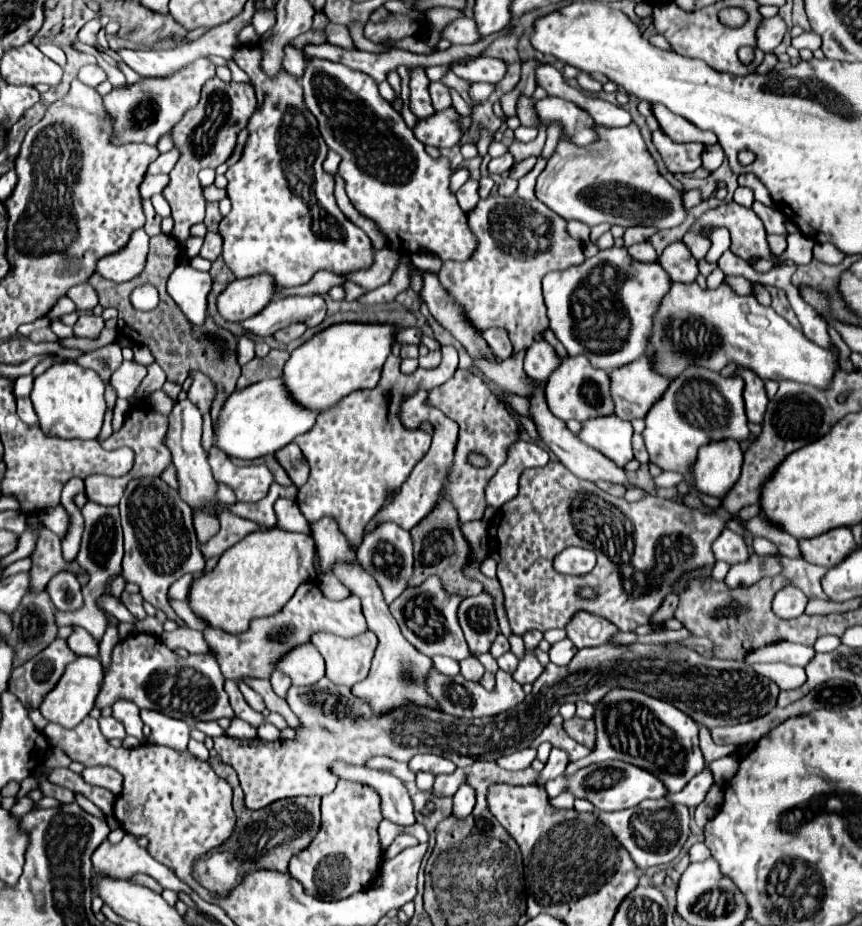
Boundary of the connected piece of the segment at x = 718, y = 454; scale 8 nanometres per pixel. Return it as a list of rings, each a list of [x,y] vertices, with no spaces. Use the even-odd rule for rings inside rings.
[[[736,440],[704,444],[694,464],[694,484],[698,492],[722,498],[738,480],[742,448]]]

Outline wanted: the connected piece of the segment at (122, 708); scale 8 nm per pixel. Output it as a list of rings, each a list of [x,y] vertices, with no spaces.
[[[120,700],[120,702],[116,702],[112,706],[112,712],[114,712],[114,718],[124,724],[128,736],[136,736],[140,742],[146,742],[144,734],[142,734],[142,726],[144,724],[140,720],[140,708],[134,702]]]

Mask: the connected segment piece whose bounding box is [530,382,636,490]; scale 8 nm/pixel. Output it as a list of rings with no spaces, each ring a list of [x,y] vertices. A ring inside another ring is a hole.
[[[534,382],[536,384],[536,392],[532,394],[532,398],[530,398],[530,414],[532,414],[532,418],[534,418],[534,424],[538,426],[538,430],[540,430],[540,434],[542,434],[542,442],[554,452],[554,456],[570,470],[570,472],[574,472],[578,478],[582,478],[582,480],[590,480],[590,482],[598,482],[598,480],[606,480],[606,482],[612,482],[612,484],[622,484],[626,490],[630,490],[630,488],[636,488],[630,480],[628,480],[628,476],[626,476],[626,472],[624,472],[624,468],[620,468],[620,466],[616,466],[612,460],[608,460],[604,454],[600,454],[598,450],[594,450],[594,448],[590,448],[588,444],[584,444],[578,436],[574,436],[568,428],[566,428],[566,424],[562,422],[562,420],[558,420],[548,408],[546,408],[546,400],[544,400],[544,384],[546,382]]]

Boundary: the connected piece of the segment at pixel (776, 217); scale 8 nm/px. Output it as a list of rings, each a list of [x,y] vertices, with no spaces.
[[[754,202],[754,208],[758,218],[764,222],[768,234],[786,234],[786,228],[784,228],[786,218],[782,212],[778,212],[776,208],[768,208],[762,202]]]

